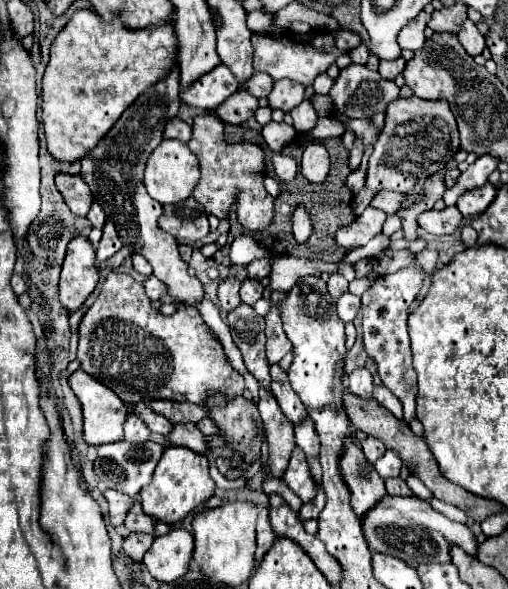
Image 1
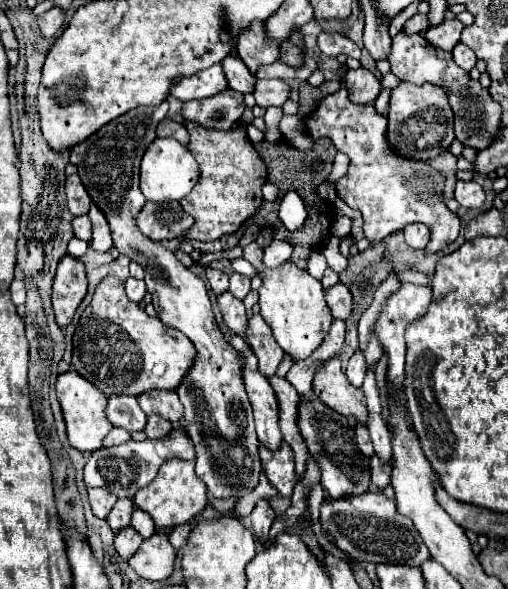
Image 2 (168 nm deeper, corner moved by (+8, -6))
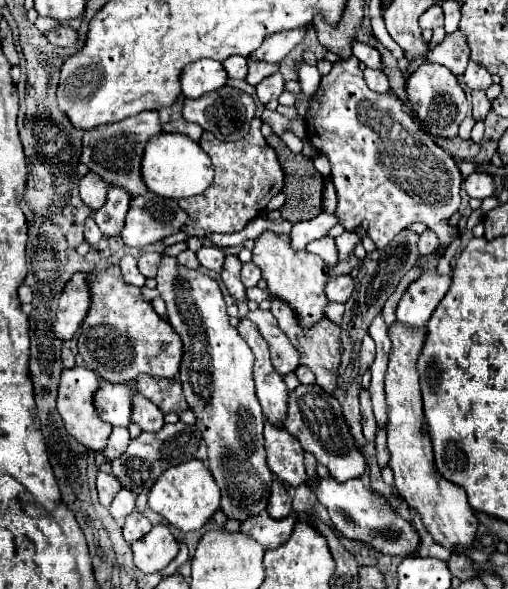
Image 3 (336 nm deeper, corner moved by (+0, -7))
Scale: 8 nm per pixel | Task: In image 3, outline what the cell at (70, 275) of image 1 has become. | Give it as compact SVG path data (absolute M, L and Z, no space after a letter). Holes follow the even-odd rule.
M74 273L74 277L66 283L60 303L58 303L58 313L56 313L56 337L62 341L68 341L74 337L76 329L84 321L86 313L90 309L90 289L84 273Z

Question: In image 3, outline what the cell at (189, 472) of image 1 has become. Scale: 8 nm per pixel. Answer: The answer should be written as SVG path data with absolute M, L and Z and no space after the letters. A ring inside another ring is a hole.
M202 461L182 463L164 471L164 475L154 483L148 495L148 507L160 513L170 525L180 531L198 531L206 521L212 519L212 515L220 507L218 485L214 483L210 471L204 467Z

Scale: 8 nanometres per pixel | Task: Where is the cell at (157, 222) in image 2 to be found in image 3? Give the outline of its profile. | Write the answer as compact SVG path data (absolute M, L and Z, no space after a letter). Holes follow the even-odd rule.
M146 193L130 201L122 241L128 247L146 247L178 233L188 221L188 213L174 199Z

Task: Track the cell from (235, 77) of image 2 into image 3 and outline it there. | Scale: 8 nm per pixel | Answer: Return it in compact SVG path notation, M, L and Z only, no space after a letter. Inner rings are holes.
M228 57L224 63L224 69L230 79L246 79L248 67L246 67L246 57Z

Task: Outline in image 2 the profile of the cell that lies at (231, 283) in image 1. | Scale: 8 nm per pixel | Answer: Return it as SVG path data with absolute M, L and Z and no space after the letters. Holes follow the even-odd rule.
M206 266L206 278L208 278L208 284L210 284L210 288L214 290L216 296L222 294L222 290L228 290L228 274Z

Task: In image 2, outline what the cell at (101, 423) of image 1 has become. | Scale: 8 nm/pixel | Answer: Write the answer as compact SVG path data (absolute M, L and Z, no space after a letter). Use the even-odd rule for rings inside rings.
M68 370L58 376L56 394L58 394L60 406L62 406L62 414L64 414L68 442L80 452L94 452L94 450L102 448L104 436L112 430L112 424L108 422L108 418L104 414L106 396L94 384L90 384L86 378L82 378L76 370Z

